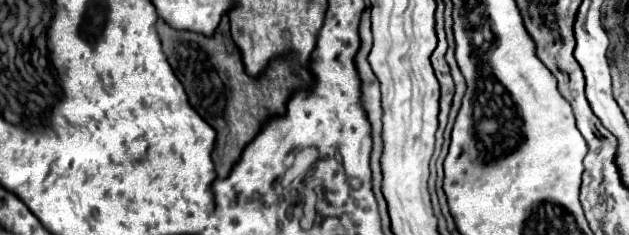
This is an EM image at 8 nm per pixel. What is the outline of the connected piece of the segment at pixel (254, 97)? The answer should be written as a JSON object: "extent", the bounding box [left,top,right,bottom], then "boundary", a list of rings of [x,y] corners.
{"extent":[156,16,310,178],"boundary":[[[228,16],[222,18],[214,36],[204,36],[190,30],[176,30],[162,18],[156,22],[158,36],[162,40],[164,54],[172,66],[176,78],[184,84],[186,94],[194,110],[218,132],[212,160],[216,174],[222,178],[230,172],[232,164],[240,158],[248,142],[254,140],[260,126],[274,114],[284,114],[284,106],[292,90],[310,86],[310,72],[302,68],[298,58],[290,52],[282,52],[272,60],[260,76],[248,76],[242,64],[242,56],[234,40],[230,38]]]}

